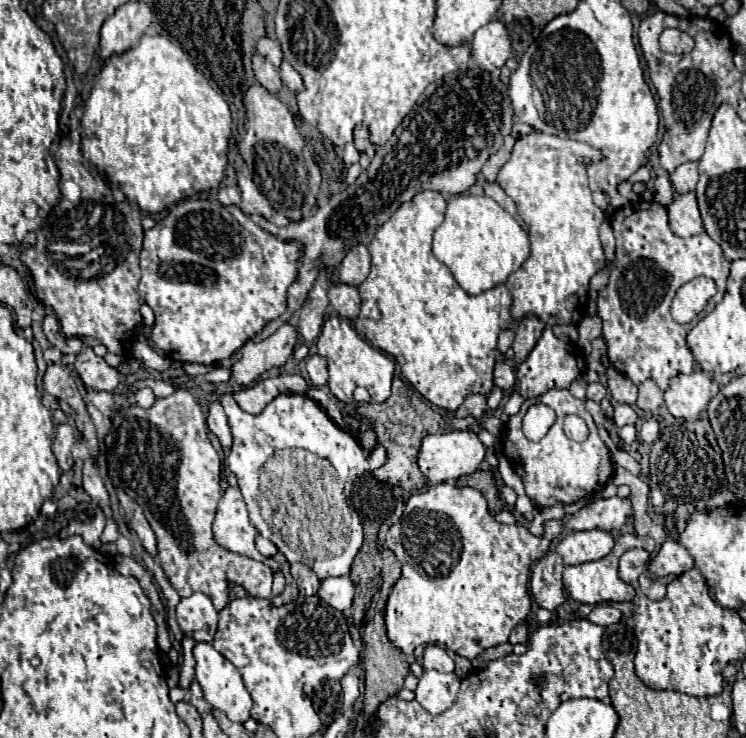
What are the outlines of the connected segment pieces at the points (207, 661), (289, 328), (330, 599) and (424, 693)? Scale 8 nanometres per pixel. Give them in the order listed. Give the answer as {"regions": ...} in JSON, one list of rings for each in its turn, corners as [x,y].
{"regions":[[[[198,642],[194,646],[194,658],[196,658],[196,682],[200,684],[204,698],[212,704],[212,708],[224,712],[232,722],[246,722],[250,718],[252,698],[242,682],[240,672],[232,662],[228,662],[220,652],[212,648],[212,644]]],[[[292,322],[284,324],[270,338],[254,344],[246,342],[240,352],[242,358],[232,366],[232,382],[246,386],[272,368],[282,368],[298,342],[298,330]]],[[[338,576],[338,578],[324,578],[318,596],[328,602],[336,610],[346,610],[352,606],[354,598],[354,584],[348,576]]],[[[430,670],[420,676],[416,688],[416,700],[430,714],[440,714],[454,704],[458,688],[460,688],[460,678],[456,674]]]]}

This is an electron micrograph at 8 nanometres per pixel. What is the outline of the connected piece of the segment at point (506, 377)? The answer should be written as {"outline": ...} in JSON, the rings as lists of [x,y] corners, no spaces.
{"outline":[[[500,360],[500,364],[496,364],[496,368],[494,368],[494,384],[502,390],[512,390],[514,382],[516,382],[516,378],[514,378],[512,364],[506,360]]]}

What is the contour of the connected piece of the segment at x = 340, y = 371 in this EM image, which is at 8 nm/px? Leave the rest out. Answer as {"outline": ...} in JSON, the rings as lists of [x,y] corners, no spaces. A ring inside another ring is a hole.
{"outline":[[[330,316],[324,326],[322,332],[318,336],[318,354],[322,358],[326,358],[328,362],[328,386],[332,390],[332,394],[342,400],[344,404],[352,404],[352,392],[356,386],[364,386],[370,396],[372,402],[384,402],[390,396],[390,384],[394,378],[395,363],[380,350],[372,348],[366,340],[362,340],[358,336],[358,332],[352,328],[352,322],[348,318],[342,316]]]}

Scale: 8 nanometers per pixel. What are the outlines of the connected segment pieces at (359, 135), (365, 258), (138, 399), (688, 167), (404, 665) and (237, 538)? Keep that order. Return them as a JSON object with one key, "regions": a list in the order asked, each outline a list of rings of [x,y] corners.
{"regions":[[[[358,124],[354,128],[354,146],[356,146],[358,152],[366,154],[372,160],[372,156],[376,152],[376,146],[370,142],[370,132],[368,132],[368,126],[366,124]]],[[[364,244],[354,246],[338,266],[338,278],[342,284],[358,286],[366,280],[370,272],[370,254]]],[[[138,388],[136,390],[136,394],[134,394],[134,402],[138,404],[138,406],[142,406],[142,408],[150,408],[152,404],[154,404],[154,394],[152,394],[152,390],[150,388]]],[[[686,162],[676,168],[674,174],[670,174],[672,186],[678,194],[684,192],[694,192],[698,184],[698,162]]],[[[374,616],[374,620],[366,626],[362,640],[364,640],[364,674],[366,674],[366,682],[364,682],[364,686],[366,686],[366,690],[364,690],[364,712],[366,714],[374,714],[384,700],[396,696],[402,690],[404,678],[410,672],[410,664],[408,664],[406,656],[402,654],[402,650],[398,650],[388,640],[382,616]]],[[[238,486],[228,488],[224,492],[218,512],[216,512],[212,534],[214,534],[214,540],[224,550],[244,554],[252,560],[258,560],[258,562],[270,566],[272,572],[276,572],[280,568],[274,558],[266,558],[256,550],[254,540],[256,540],[258,532],[248,520],[248,510],[246,510],[246,504],[244,504],[244,498],[242,498]]]]}

